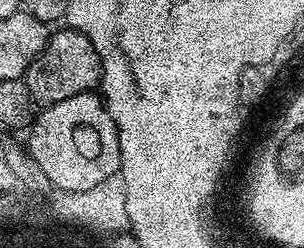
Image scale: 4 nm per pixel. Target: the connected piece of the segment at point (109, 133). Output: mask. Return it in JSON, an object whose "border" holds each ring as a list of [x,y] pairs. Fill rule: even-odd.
{"border":[[[95,91],[74,94],[74,98],[66,98],[66,102],[47,105],[44,112],[35,117],[27,133],[27,152],[33,156],[46,174],[53,189],[61,188],[64,194],[74,191],[88,191],[90,186],[103,182],[106,178],[120,171],[120,147],[118,146],[118,130],[110,118],[108,108],[103,99]]]}

